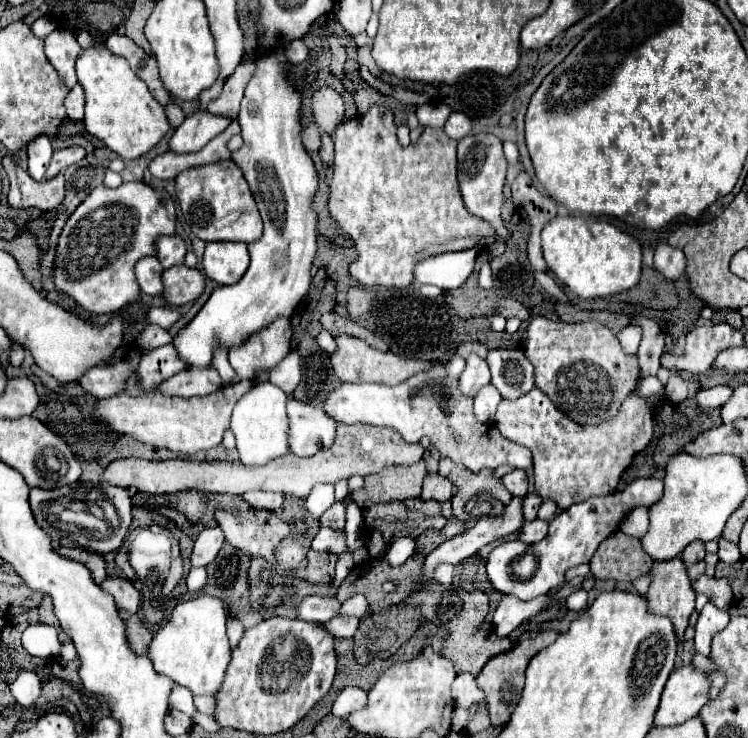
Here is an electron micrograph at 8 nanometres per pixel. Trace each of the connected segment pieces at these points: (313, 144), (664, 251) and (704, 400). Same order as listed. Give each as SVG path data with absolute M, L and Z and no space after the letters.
M316 125L304 127L302 141L304 141L304 147L306 147L308 151L318 151L318 149L320 149L320 137L322 137L322 133L318 131Z
M660 243L654 251L654 267L670 281L678 279L684 275L684 267L686 267L686 257L680 249L670 247L668 243Z
M718 385L718 387L710 387L710 389L702 389L696 395L696 401L702 409L716 409L722 407L732 395L732 389L726 385Z

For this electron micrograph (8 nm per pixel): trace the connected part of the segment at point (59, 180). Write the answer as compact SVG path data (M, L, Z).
M4 157L2 165L10 179L10 191L8 191L10 207L14 209L36 207L40 211L52 211L64 201L66 197L64 175L38 183L24 169L20 169L10 157Z

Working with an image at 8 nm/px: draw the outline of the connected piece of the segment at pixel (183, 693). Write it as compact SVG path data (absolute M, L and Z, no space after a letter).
M174 685L172 693L170 693L170 709L178 709L178 711L186 713L190 719L198 719L198 711L192 703L192 693L186 687Z

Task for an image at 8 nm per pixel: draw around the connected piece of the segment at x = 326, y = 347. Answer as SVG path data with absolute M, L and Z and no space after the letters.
M320 329L316 341L318 341L318 345L320 345L322 351L326 351L326 353L334 351L334 339L332 339L332 335L330 335L326 329Z

